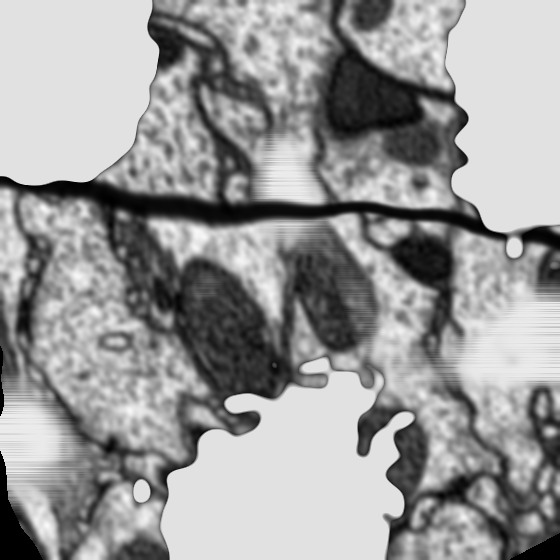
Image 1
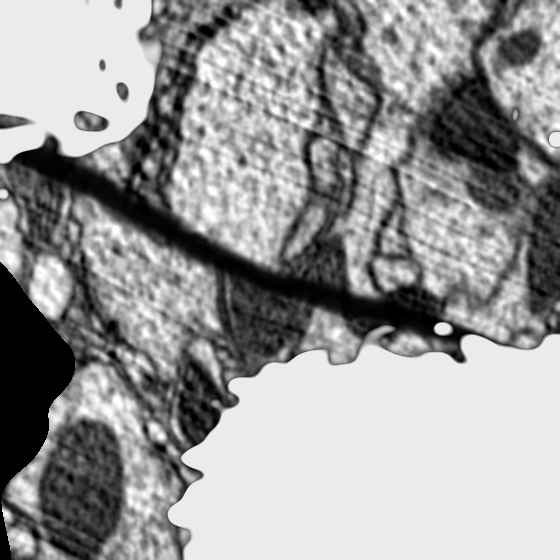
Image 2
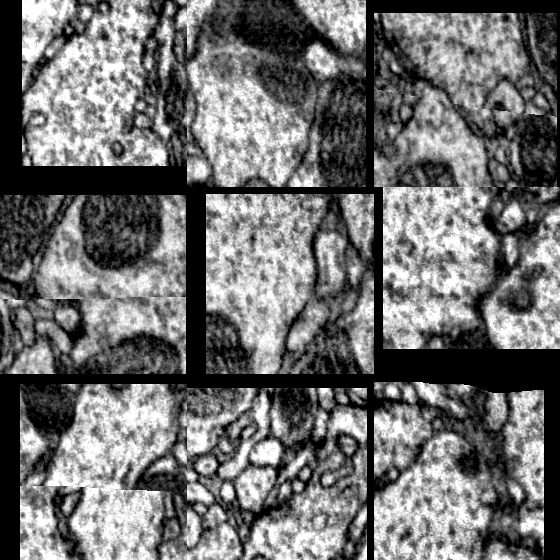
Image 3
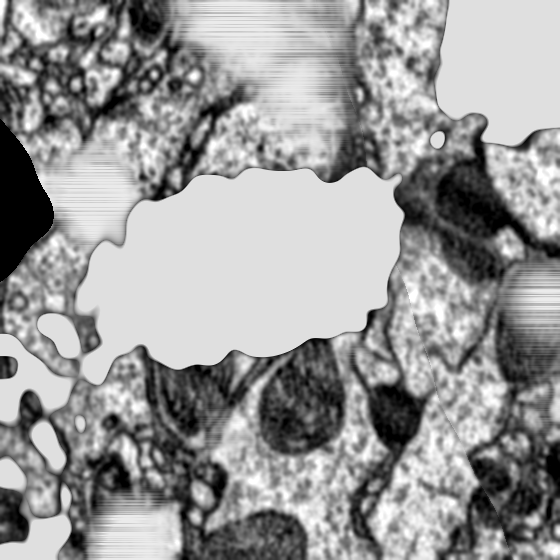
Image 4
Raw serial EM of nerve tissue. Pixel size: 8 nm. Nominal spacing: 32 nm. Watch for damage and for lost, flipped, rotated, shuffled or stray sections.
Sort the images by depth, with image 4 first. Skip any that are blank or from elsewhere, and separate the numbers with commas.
4, 3, 2, 1

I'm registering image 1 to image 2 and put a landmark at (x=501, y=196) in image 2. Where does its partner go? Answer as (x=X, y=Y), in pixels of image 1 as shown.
(x=419, y=145)

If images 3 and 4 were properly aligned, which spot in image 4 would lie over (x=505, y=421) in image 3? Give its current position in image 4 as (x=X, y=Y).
(x=355, y=20)

